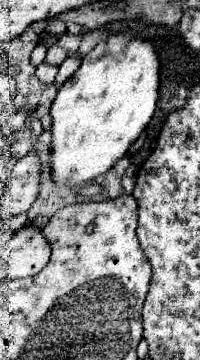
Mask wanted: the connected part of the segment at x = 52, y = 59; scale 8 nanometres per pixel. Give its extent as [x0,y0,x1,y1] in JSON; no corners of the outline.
[44,45,68,67]

